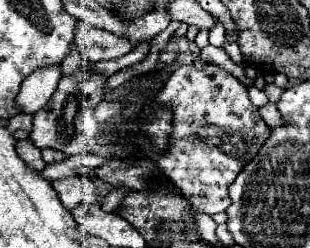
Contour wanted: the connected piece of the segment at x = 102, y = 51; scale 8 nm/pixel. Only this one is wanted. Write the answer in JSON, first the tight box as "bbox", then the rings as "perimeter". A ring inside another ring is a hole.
{"bbox":[73,20,131,60],"perimeter":[[[79,20],[73,40],[77,44],[81,57],[85,60],[113,60],[131,52],[131,42],[127,38],[115,36],[107,30],[93,28],[87,22]]]}

